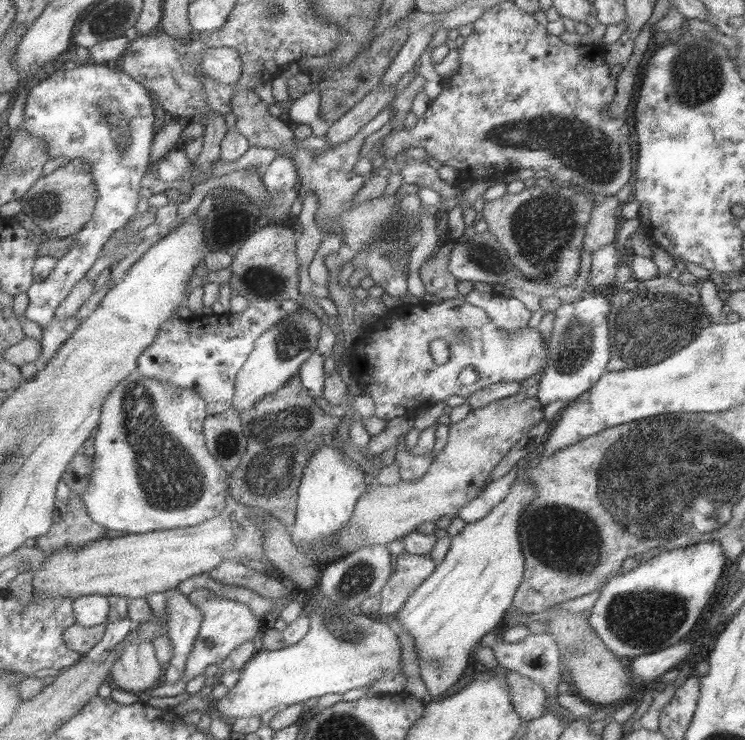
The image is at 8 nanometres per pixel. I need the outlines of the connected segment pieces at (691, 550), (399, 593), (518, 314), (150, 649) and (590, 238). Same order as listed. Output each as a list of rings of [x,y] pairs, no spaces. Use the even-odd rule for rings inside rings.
[[[711,537],[693,541],[687,548],[652,556],[645,564],[604,583],[593,603],[588,623],[603,645],[617,657],[631,659],[671,646],[679,642],[703,614],[703,608],[715,592],[725,560],[723,548]]]
[[[406,550],[395,557],[396,572],[383,587],[383,605],[379,612],[380,617],[393,618],[405,606],[405,603],[437,570],[437,562],[432,554],[416,556]]]
[[[476,289],[465,297],[471,304],[485,308],[493,322],[503,330],[515,332],[517,328],[527,327],[531,311],[514,297],[505,297],[494,292],[479,292]]]
[[[135,637],[119,653],[111,680],[115,687],[142,693],[156,687],[163,676],[163,663],[159,662],[154,643]]]
[[[615,195],[604,197],[598,203],[594,203],[591,209],[589,223],[585,228],[583,246],[585,251],[594,251],[609,243],[615,242],[619,231],[618,215],[615,210],[619,208],[619,201]]]

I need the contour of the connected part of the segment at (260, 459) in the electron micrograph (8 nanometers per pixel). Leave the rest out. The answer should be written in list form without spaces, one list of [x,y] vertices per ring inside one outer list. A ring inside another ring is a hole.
[[[295,375],[282,389],[279,389],[263,399],[259,399],[253,407],[243,411],[242,422],[247,439],[248,452],[243,458],[239,469],[231,476],[231,495],[237,503],[243,506],[265,508],[275,517],[281,519],[290,528],[298,517],[298,503],[302,478],[306,474],[310,461],[322,448],[333,445],[333,436],[341,426],[340,416],[327,415],[310,390],[303,384],[301,375]]]

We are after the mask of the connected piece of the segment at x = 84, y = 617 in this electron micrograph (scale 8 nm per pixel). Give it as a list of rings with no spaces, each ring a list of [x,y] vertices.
[[[91,594],[74,600],[76,622],[86,627],[107,624],[111,603],[107,595]]]

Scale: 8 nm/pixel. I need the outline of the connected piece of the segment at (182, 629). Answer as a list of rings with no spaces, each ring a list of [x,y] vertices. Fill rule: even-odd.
[[[178,587],[167,590],[168,636],[173,644],[173,658],[166,670],[166,685],[180,685],[185,681],[189,654],[195,647],[204,614],[192,599],[183,594]]]

